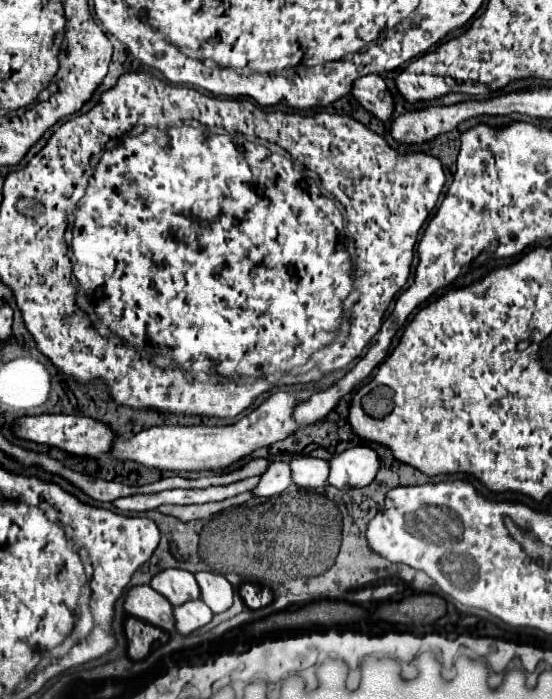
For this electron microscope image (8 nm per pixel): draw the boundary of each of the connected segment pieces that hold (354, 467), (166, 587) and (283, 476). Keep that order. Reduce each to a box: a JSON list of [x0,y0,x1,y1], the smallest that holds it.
[[328,446,380,490],[150,568,200,606],[252,462,290,498]]

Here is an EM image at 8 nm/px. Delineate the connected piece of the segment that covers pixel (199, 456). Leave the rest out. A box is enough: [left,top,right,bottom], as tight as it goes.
[110,388,318,472]

